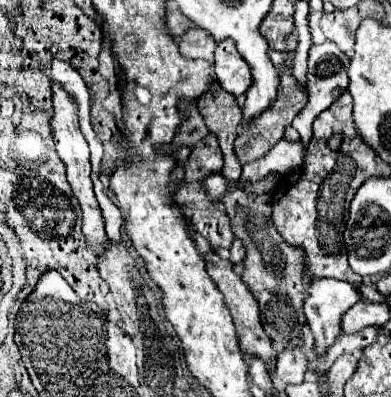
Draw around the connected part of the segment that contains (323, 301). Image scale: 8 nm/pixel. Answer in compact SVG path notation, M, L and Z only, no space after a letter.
M315 279L305 299L305 317L315 335L315 353L325 355L327 347L341 333L339 319L359 301L359 291L339 279Z

